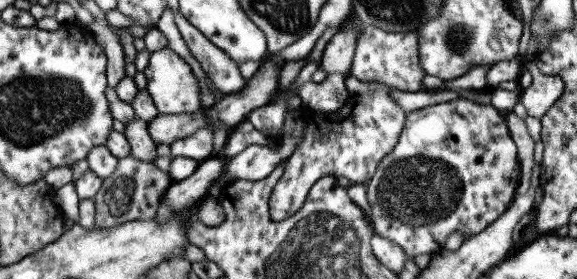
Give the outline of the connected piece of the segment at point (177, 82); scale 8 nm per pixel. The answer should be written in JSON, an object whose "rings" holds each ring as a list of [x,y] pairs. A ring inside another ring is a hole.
{"rings":[[[164,47],[163,49],[151,52],[146,67],[142,74],[146,79],[145,90],[152,100],[155,110],[160,114],[193,114],[202,110],[201,91],[198,85],[196,74],[180,58],[176,52]]]}

